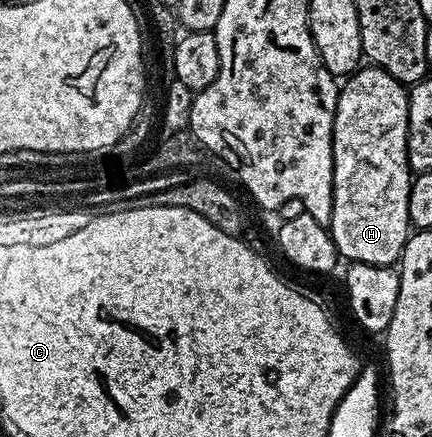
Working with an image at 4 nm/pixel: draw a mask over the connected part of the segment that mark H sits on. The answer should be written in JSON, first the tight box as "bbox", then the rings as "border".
{"bbox":[330,65,412,266],"border":[[[377,65],[360,67],[341,82],[336,99],[332,131],[332,219],[330,237],[338,248],[339,258],[347,262],[393,266],[402,256],[412,226],[408,215],[408,191],[412,170],[408,159],[408,111],[410,95],[407,86]]]}

